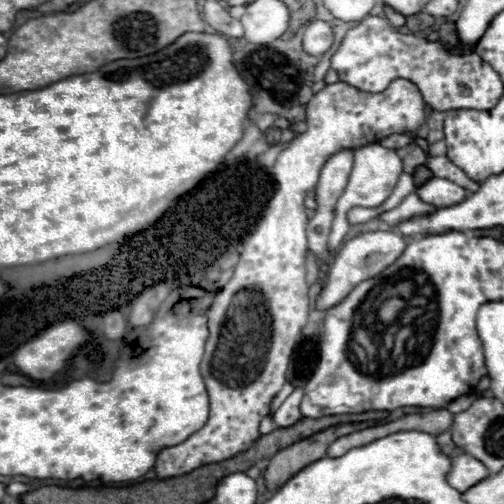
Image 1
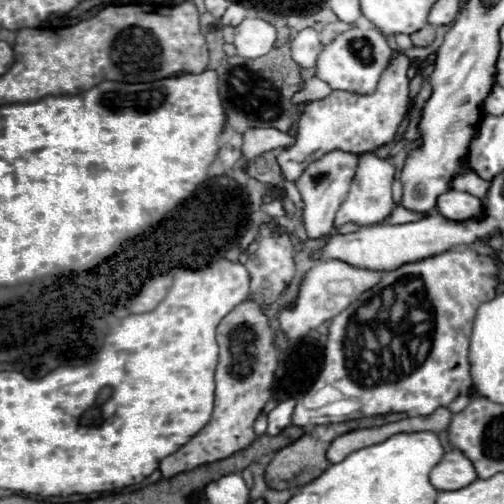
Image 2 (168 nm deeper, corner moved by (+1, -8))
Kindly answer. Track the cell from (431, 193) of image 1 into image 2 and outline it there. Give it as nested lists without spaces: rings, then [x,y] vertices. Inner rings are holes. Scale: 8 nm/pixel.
[[[447,190],[437,198],[435,210],[441,216],[447,216],[449,220],[467,220],[467,218],[479,218],[483,214],[483,200],[457,190]]]

